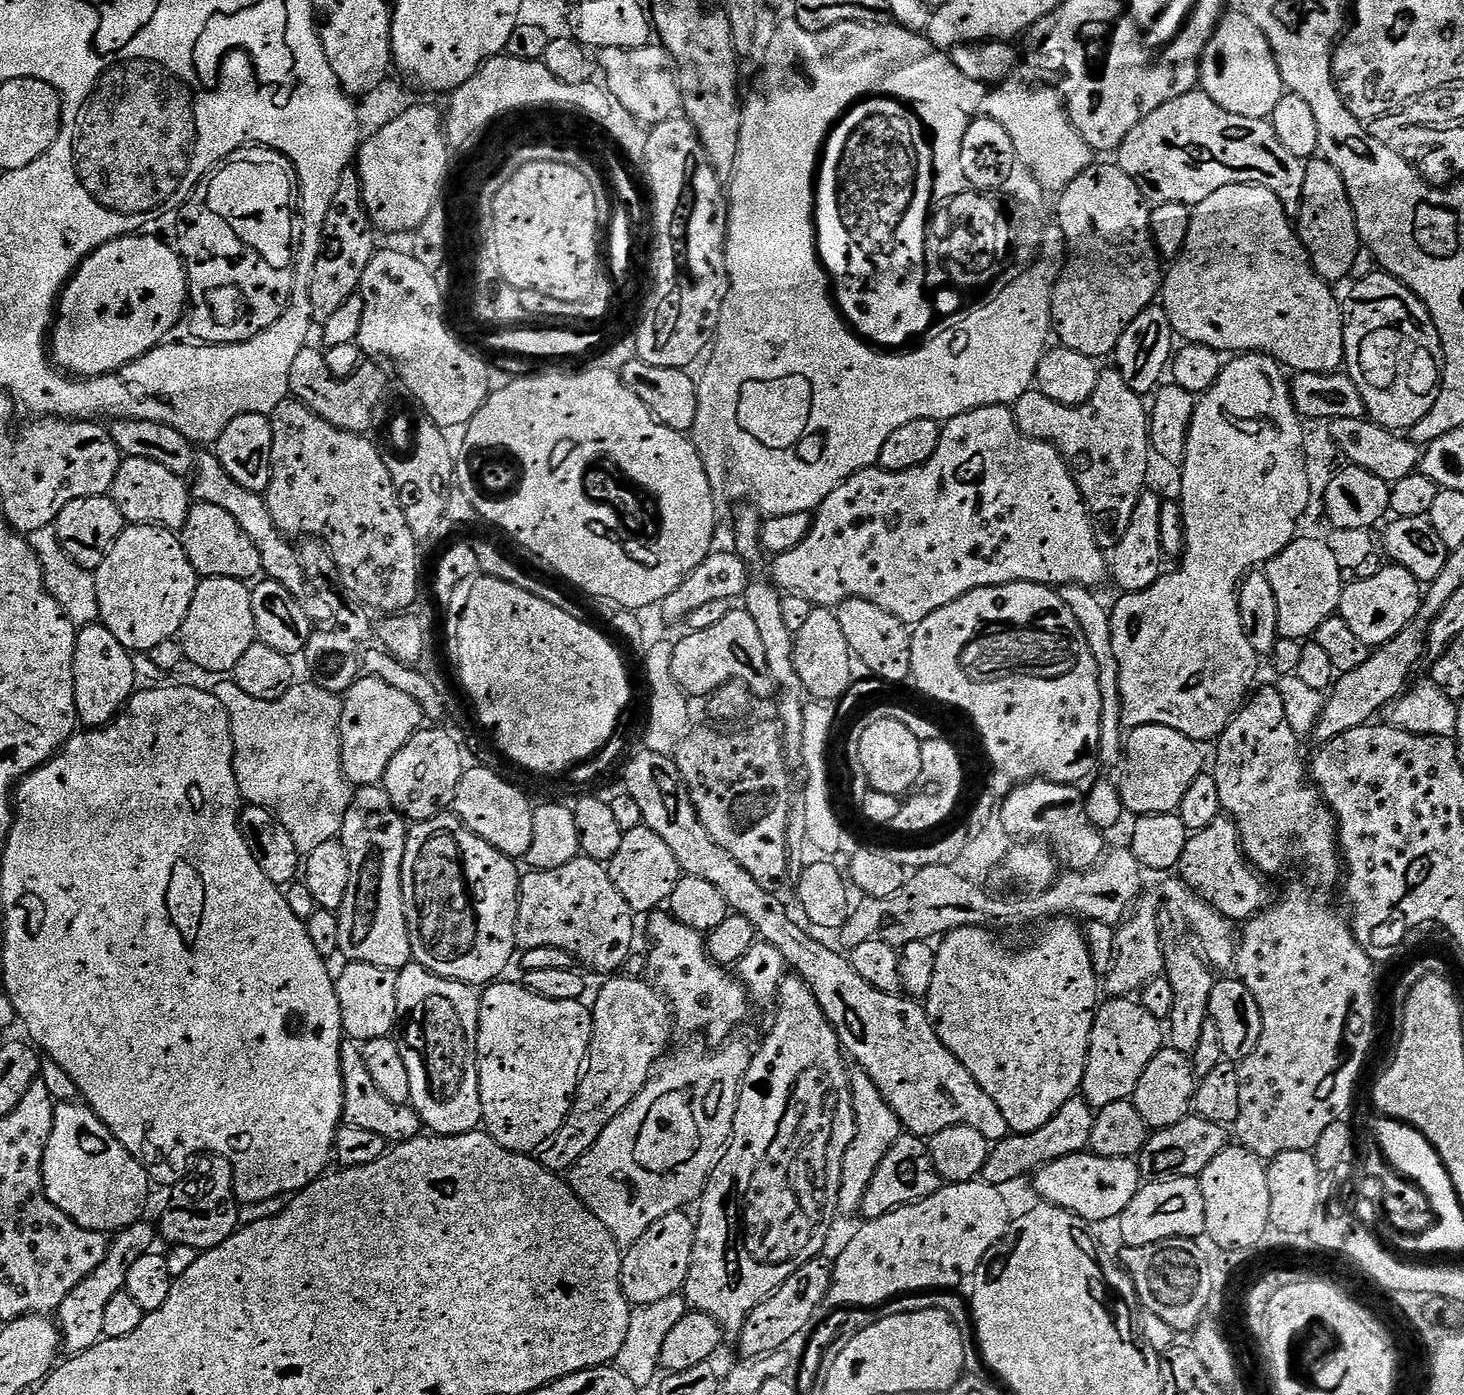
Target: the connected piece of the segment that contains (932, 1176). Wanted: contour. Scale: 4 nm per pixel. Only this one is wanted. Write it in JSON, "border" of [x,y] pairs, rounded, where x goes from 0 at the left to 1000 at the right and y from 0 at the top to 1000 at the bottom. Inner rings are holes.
{"border":[[[616,813],[602,832],[602,836],[600,836],[592,853],[592,859],[589,859],[587,871],[590,875],[602,873],[615,863],[626,863],[633,857],[637,857],[642,851],[643,847],[637,832],[637,828],[634,826],[633,819],[629,815]]]}

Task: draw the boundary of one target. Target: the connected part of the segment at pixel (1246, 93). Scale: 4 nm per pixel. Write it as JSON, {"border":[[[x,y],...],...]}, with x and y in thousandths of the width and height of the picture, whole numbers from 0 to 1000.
{"border":[[[839,8],[833,15],[833,18],[831,20],[831,23],[822,37],[819,62],[827,70],[829,70],[829,73],[832,73],[835,79],[840,79],[840,82],[846,82],[848,85],[857,85],[857,86],[866,86],[870,76],[873,76],[873,73],[878,68],[877,56],[874,52],[874,44],[872,42],[872,37],[867,33],[865,24],[859,22],[858,16],[850,8]]]}

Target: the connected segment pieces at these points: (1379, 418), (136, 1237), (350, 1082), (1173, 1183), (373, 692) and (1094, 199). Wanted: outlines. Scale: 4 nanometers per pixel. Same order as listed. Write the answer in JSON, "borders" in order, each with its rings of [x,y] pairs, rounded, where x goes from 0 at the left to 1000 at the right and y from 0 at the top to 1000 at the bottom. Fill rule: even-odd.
{"borders":[[[[938,194],[929,199],[929,201],[924,205],[923,210],[921,212],[921,218],[919,215],[917,223],[918,225],[918,264],[921,270],[925,274],[925,277],[928,277],[928,282],[932,289],[932,296],[936,299],[937,303],[942,304],[943,308],[964,308],[967,304],[971,303],[971,300],[974,300],[974,297],[977,297],[977,294],[984,282],[984,267],[985,266],[986,252],[985,251],[985,245],[982,242],[982,237],[980,234],[974,219],[957,201],[954,201],[947,194]]],[[[98,877],[89,877],[88,880],[83,880],[81,883],[79,884],[76,887],[74,898],[70,908],[67,908],[67,910],[64,910],[64,913],[59,915],[51,925],[48,925],[48,928],[45,928],[45,930],[41,934],[40,948],[42,966],[47,973],[61,968],[72,960],[70,950],[72,943],[72,935],[75,933],[75,930],[78,930],[78,928],[85,925],[89,908],[92,908],[92,905],[94,905],[94,902],[105,897],[106,892],[104,891],[108,889],[107,881],[105,878],[103,880],[102,878]]],[[[236,745],[232,749],[232,766],[235,768],[235,801],[234,805],[247,807],[247,810],[253,810],[255,813],[261,813],[268,821],[276,820],[288,814],[287,799],[279,791],[270,791],[255,778],[255,773],[253,773],[253,767],[250,767],[250,761],[245,753],[242,746]]],[[[816,843],[805,844],[790,844],[779,848],[775,862],[769,865],[764,872],[765,886],[771,895],[786,893],[786,890],[796,890],[796,887],[822,887],[825,882],[824,879],[824,861],[821,859],[821,850]]],[[[251,483],[242,488],[234,497],[234,501],[232,540],[234,556],[241,563],[259,563],[266,546],[269,546],[269,541],[280,532],[283,525],[290,521],[290,512],[280,497],[275,497],[275,495],[269,495],[269,492],[264,492],[264,489]]],[[[747,116],[741,123],[736,125],[736,128],[734,128],[734,130],[731,130],[731,133],[727,135],[725,152],[723,163],[727,167],[728,186],[724,193],[724,198],[721,200],[721,206],[719,209],[719,231],[721,240],[722,242],[724,240],[723,246],[726,249],[736,251],[736,254],[742,254],[747,257],[752,257],[751,255],[759,256],[762,252],[769,233],[775,228],[777,228],[783,222],[788,220],[789,215],[787,214],[789,212],[790,214],[794,209],[794,192],[792,195],[794,186],[790,181],[790,174],[787,173],[787,149],[785,144],[782,143],[779,134],[775,130],[775,128],[772,128],[772,125],[767,123],[764,117],[751,118],[751,116]]]]}

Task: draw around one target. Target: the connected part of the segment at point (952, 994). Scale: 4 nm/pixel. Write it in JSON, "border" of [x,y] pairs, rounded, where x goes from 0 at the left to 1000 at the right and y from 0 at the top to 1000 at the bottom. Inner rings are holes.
{"border":[[[729,656],[715,660],[711,665],[713,666],[700,680],[688,680],[682,674],[684,672],[676,665],[653,665],[647,669],[639,680],[638,701],[635,704],[635,710],[633,715],[633,727],[637,731],[641,744],[647,750],[649,756],[652,756],[652,758],[654,758],[654,761],[657,761],[657,764],[660,764],[660,767],[663,767],[665,776],[668,776],[668,778],[671,778],[671,781],[673,781],[673,784],[676,784],[676,787],[679,787],[682,796],[684,796],[684,801],[687,801],[689,808],[692,812],[706,811],[714,807],[714,804],[717,804],[717,801],[720,801],[720,799],[723,799],[723,796],[725,796],[725,793],[728,793],[728,790],[731,790],[731,787],[738,782],[740,776],[745,741],[747,735],[750,718],[753,714],[753,708],[752,706],[751,708],[749,706],[750,697],[743,680],[743,672],[741,666],[737,665],[734,661],[736,662],[734,659],[730,658]]]}

